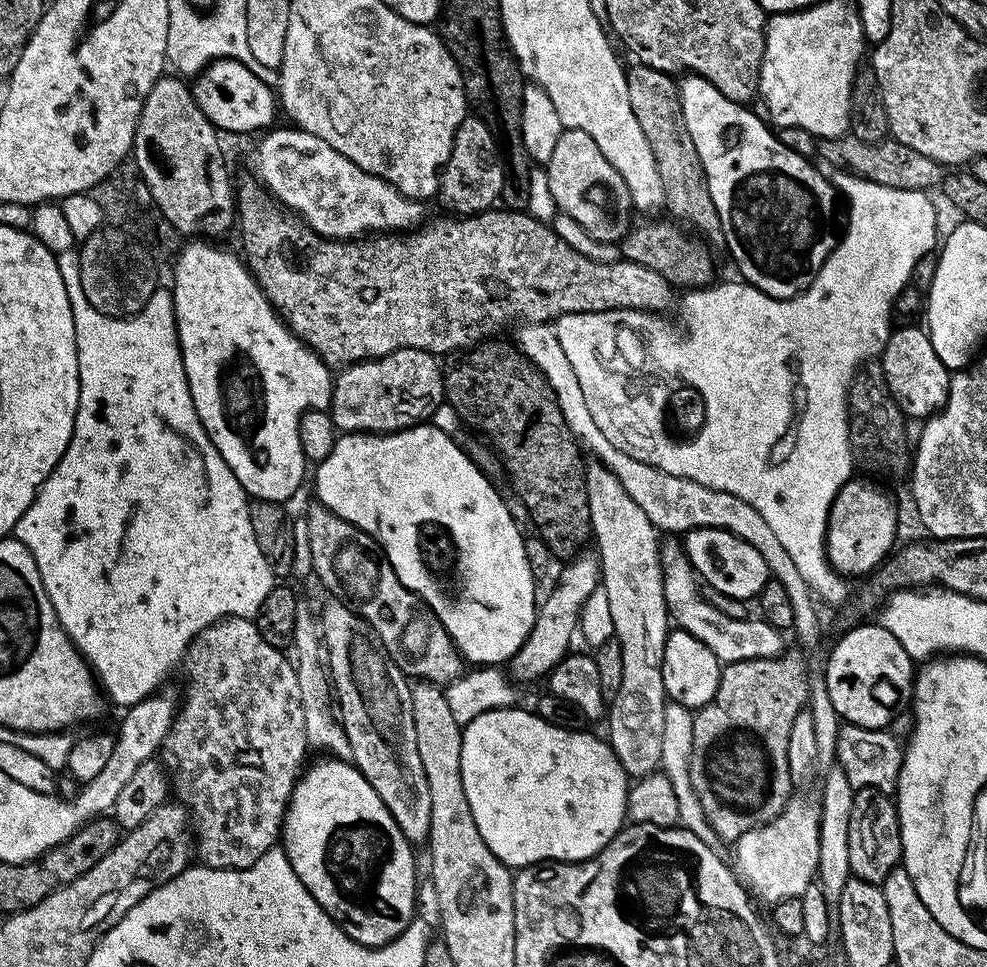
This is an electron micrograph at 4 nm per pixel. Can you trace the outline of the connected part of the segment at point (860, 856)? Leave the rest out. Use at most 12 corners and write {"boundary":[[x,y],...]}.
{"boundary":[[854,791],[850,870],[883,885],[902,860],[895,799]]}

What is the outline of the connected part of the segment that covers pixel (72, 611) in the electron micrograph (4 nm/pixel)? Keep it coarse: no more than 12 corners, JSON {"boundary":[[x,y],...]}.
{"boundary":[[56,261],[78,414],[14,536],[103,695],[274,577],[171,291]]}

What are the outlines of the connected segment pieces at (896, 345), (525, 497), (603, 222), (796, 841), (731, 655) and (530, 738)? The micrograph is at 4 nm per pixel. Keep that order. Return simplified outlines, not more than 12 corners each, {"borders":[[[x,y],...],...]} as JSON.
{"borders":[[[923,327],[896,328],[882,363],[908,418],[936,415],[950,370]],[[515,343],[443,369],[446,403],[504,455],[539,537],[592,540],[586,460]],[[565,128],[546,171],[563,215],[603,244],[633,211],[590,134]],[[793,798],[739,836],[751,895],[801,897],[817,879],[819,807]],[[661,539],[675,627],[725,665],[781,654],[763,618],[726,618],[702,595],[679,539]],[[521,706],[463,725],[462,787],[513,870],[597,856],[630,777]]]}

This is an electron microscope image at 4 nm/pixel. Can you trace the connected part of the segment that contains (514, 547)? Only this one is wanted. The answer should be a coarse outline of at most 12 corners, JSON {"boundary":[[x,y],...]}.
{"boundary":[[430,422],[337,435],[315,499],[472,666],[536,621],[520,532]]}

